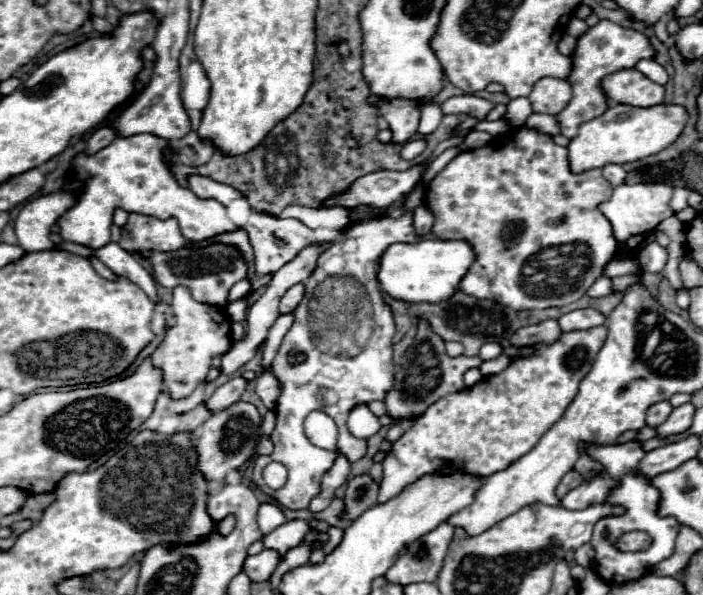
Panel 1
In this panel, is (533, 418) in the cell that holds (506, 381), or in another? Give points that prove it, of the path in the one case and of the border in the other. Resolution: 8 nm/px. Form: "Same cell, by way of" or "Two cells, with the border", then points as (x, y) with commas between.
Same cell, by way of (534, 390)

